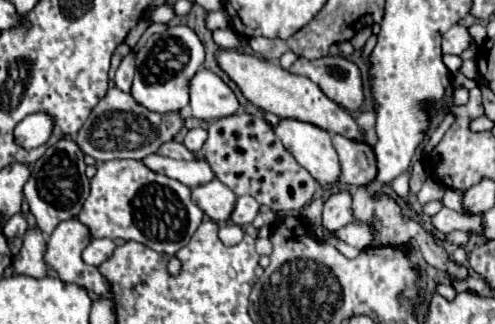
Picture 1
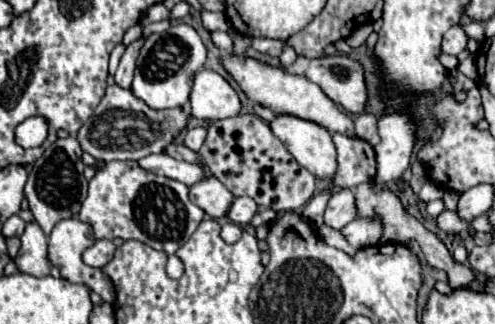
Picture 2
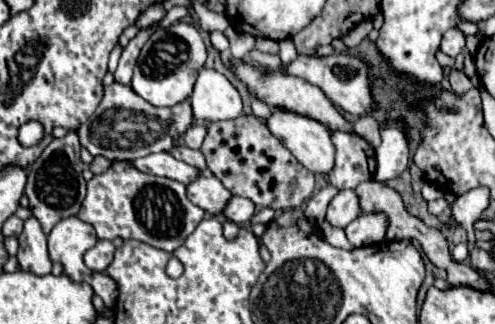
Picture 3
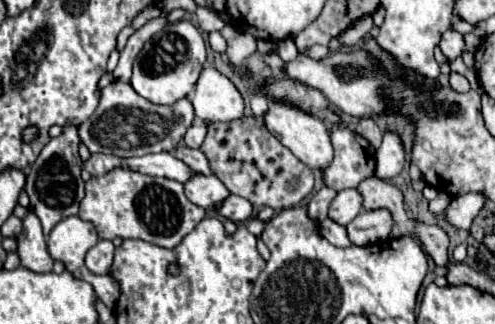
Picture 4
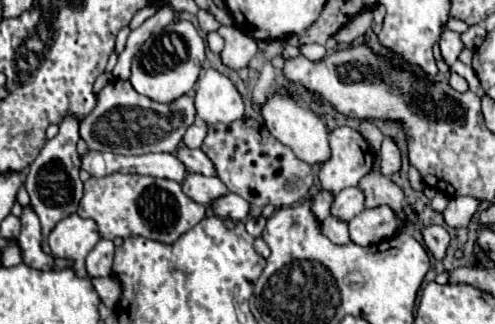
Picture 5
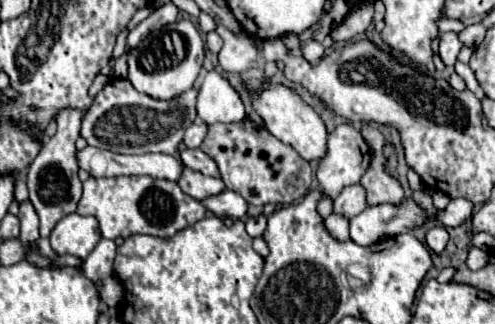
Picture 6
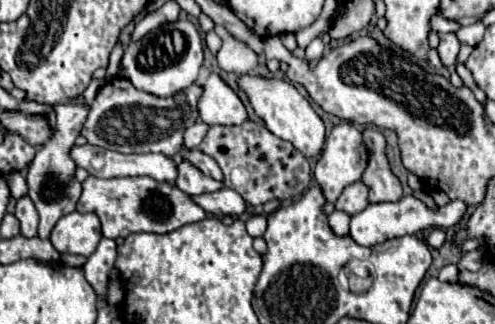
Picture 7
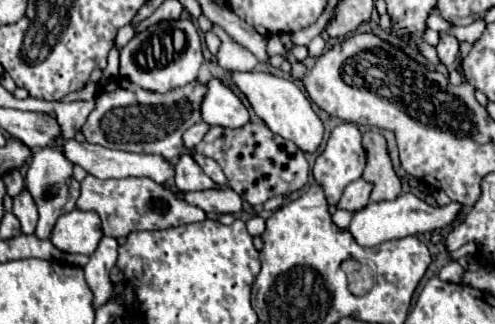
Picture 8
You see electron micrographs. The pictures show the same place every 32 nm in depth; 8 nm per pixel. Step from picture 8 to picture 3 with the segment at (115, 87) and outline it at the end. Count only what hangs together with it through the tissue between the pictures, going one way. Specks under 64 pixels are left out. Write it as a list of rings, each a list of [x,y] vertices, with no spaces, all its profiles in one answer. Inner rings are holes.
[[[114,82],[104,88],[104,96],[96,112],[78,128],[80,144],[88,148],[92,156],[106,156],[110,160],[134,160],[152,152],[168,152],[172,144],[188,130],[190,120],[190,104],[176,104],[172,108],[156,108],[148,104],[144,98],[136,96],[130,86]]]

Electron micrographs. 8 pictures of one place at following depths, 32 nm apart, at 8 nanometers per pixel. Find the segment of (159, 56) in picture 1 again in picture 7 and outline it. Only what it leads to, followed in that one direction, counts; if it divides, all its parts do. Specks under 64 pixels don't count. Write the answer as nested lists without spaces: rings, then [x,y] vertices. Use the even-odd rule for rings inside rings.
[[[176,20],[170,24],[162,24],[160,28],[148,32],[136,42],[130,42],[124,48],[122,76],[128,78],[138,90],[156,96],[172,96],[174,92],[194,84],[202,60],[202,40],[196,26],[190,20]]]

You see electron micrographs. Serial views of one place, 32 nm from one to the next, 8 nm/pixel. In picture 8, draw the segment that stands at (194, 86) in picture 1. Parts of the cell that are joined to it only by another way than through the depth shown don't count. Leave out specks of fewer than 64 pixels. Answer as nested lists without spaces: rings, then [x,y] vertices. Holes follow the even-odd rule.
[[[218,78],[208,80],[208,94],[202,102],[202,120],[210,126],[242,128],[250,122],[250,114],[240,98]]]

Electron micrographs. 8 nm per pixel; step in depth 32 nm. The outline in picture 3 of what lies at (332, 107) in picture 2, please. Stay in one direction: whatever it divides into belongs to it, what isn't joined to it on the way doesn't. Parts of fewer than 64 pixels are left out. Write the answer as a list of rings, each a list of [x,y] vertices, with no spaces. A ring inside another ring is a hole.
[[[238,62],[236,66],[232,64],[232,70],[236,72],[236,76],[248,86],[248,90],[258,96],[260,100],[264,100],[268,106],[280,106],[280,108],[288,108],[292,112],[298,112],[298,114],[304,114],[304,116],[310,116],[314,120],[320,120],[322,124],[326,124],[330,130],[344,130],[344,132],[352,132],[352,126],[350,122],[344,120],[344,116],[332,106],[332,102],[326,98],[326,94],[308,84],[306,80],[302,78],[296,78],[296,76],[290,76],[286,72],[258,72],[252,68],[252,64],[246,64],[246,62]]]

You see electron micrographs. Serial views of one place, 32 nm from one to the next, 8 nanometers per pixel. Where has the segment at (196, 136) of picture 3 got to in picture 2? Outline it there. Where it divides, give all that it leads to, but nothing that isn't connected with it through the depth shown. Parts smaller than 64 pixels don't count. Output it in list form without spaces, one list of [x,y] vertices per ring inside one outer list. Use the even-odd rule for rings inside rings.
[[[196,126],[196,128],[190,128],[186,132],[186,138],[184,138],[184,144],[190,148],[190,150],[200,150],[200,146],[204,144],[206,140],[206,128],[204,126]]]

